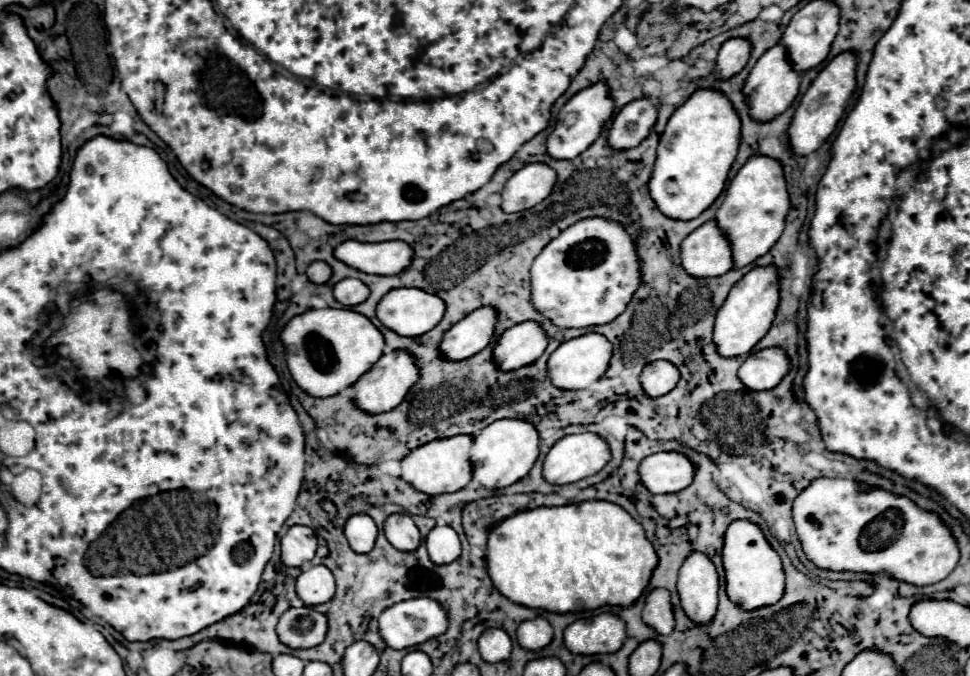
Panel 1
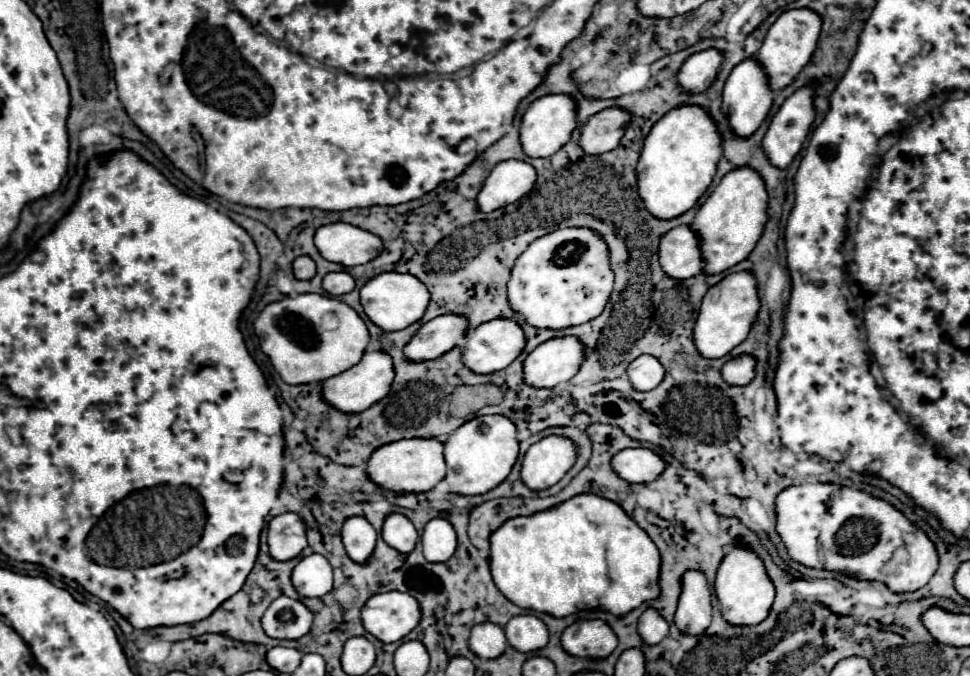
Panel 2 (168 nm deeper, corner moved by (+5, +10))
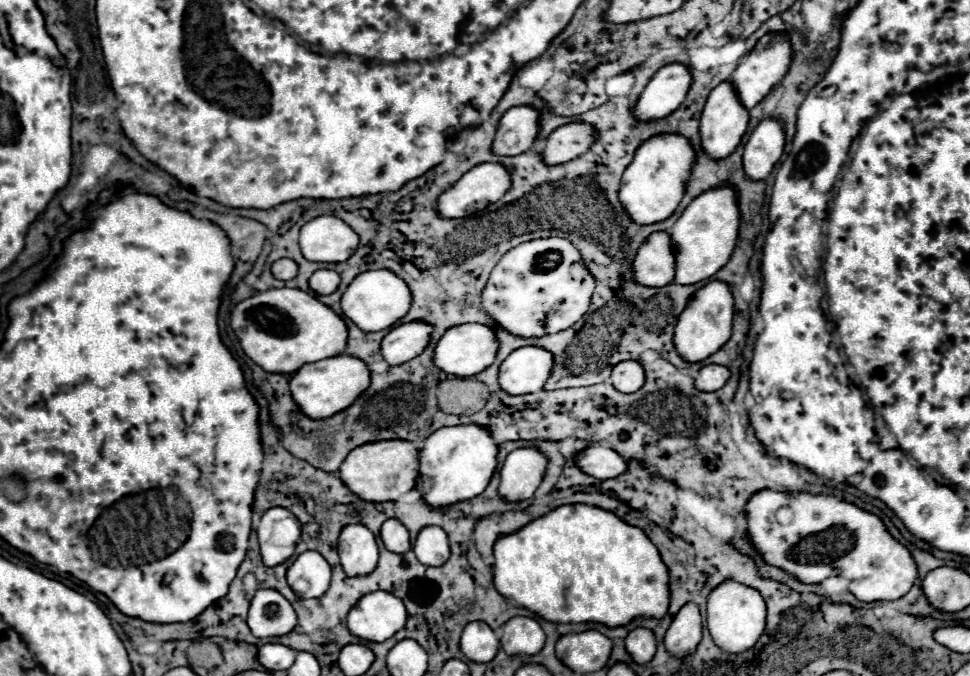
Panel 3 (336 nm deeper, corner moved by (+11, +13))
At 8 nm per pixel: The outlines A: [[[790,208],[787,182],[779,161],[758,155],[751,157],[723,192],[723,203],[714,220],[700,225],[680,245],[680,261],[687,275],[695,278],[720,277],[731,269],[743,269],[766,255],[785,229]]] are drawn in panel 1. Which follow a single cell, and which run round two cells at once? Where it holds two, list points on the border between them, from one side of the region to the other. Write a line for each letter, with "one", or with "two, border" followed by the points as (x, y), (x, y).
A: two, border (714, 219), (716, 226), (726, 238), (730, 247), (733, 268)

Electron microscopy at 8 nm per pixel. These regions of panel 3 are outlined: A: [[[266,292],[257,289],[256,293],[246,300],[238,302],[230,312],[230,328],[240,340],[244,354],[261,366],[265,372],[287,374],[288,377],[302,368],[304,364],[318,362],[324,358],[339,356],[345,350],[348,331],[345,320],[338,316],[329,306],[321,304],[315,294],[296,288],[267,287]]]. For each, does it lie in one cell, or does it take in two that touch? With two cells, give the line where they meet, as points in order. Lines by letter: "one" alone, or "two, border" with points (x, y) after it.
A: one

